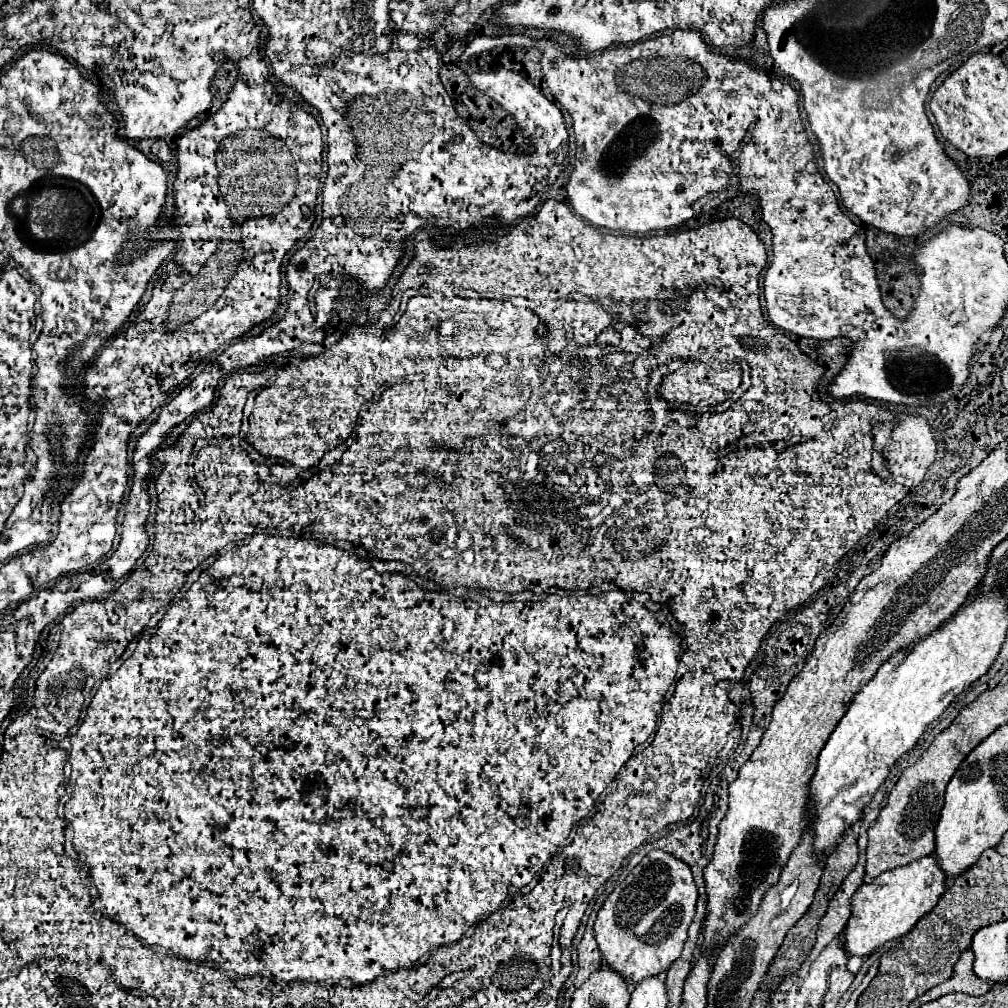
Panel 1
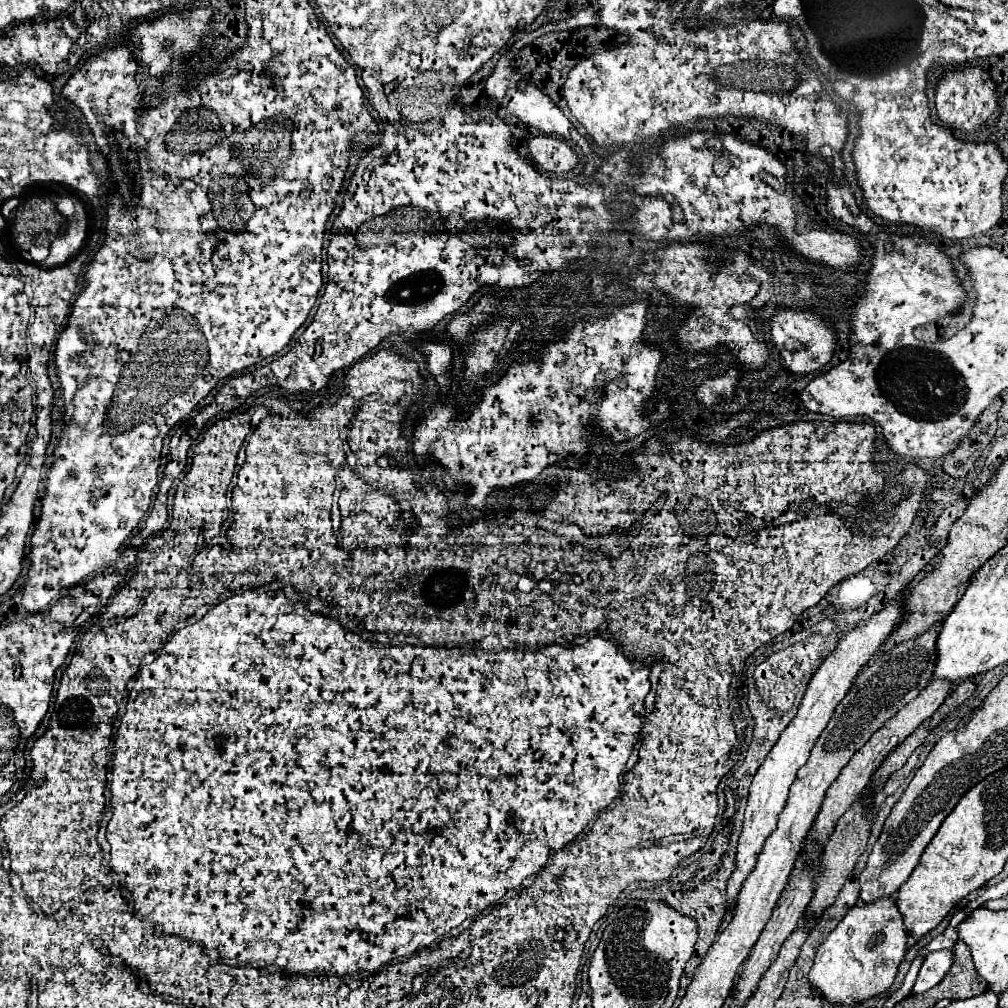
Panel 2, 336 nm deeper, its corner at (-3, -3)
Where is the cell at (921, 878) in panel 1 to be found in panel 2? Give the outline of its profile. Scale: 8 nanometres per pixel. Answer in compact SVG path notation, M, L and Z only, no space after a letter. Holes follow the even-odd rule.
M878 899L878 903L856 903L848 915L836 925L828 939L818 947L808 981L826 1003L854 1005L884 993L894 983L898 965L904 961L908 935L894 899Z

